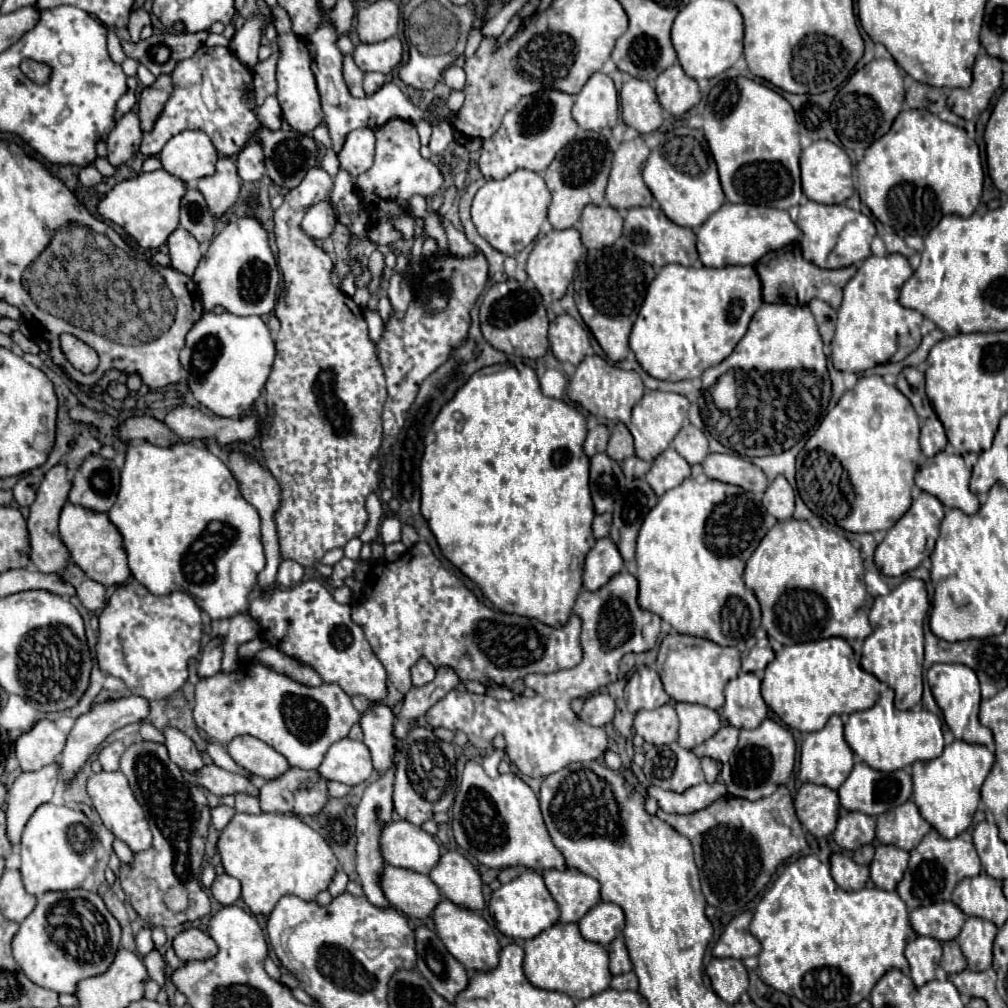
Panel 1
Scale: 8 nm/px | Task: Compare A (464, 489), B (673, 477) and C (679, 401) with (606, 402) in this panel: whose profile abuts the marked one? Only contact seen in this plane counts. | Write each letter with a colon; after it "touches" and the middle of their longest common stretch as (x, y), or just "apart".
A: touches (582, 409)
B: apart
C: touches (634, 406)

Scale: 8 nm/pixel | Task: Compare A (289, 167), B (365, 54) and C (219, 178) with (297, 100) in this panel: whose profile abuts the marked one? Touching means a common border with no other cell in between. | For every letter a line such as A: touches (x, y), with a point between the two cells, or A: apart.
A: touches (300, 131)
B: apart
C: apart

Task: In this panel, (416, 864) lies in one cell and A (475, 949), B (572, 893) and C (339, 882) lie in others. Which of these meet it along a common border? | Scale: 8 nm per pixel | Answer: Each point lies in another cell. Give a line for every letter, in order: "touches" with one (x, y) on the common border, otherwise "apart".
A: apart
B: apart
C: apart

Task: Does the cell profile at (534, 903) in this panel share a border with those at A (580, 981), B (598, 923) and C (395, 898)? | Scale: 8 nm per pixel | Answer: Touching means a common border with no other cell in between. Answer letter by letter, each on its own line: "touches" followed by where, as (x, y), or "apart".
A: touches (540, 932)
B: apart
C: apart

